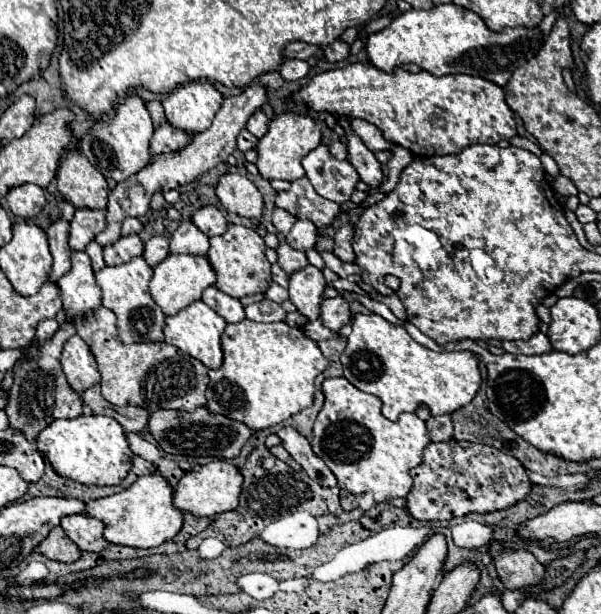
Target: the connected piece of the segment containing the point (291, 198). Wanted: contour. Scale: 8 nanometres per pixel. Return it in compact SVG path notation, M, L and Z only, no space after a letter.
M307 178L293 180L289 190L279 192L275 206L297 214L297 218L313 220L319 230L323 230L339 212L339 204L319 196Z

